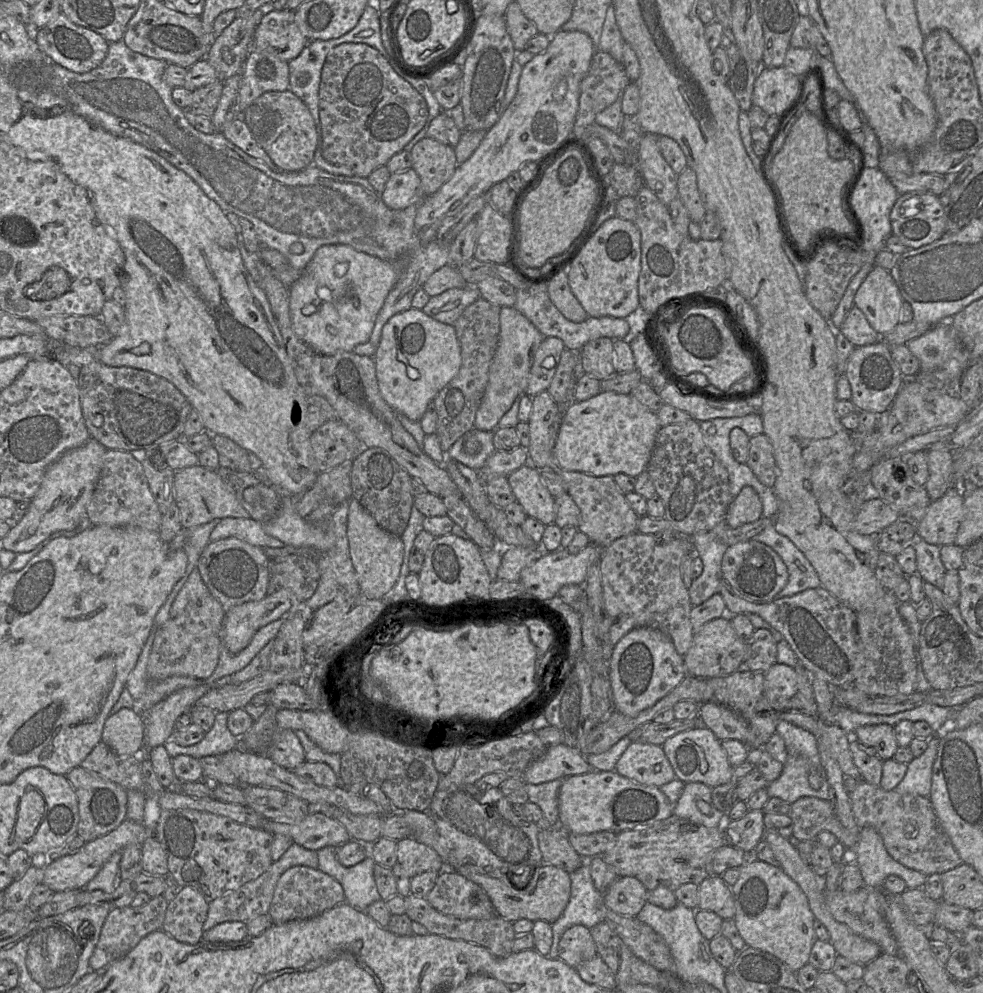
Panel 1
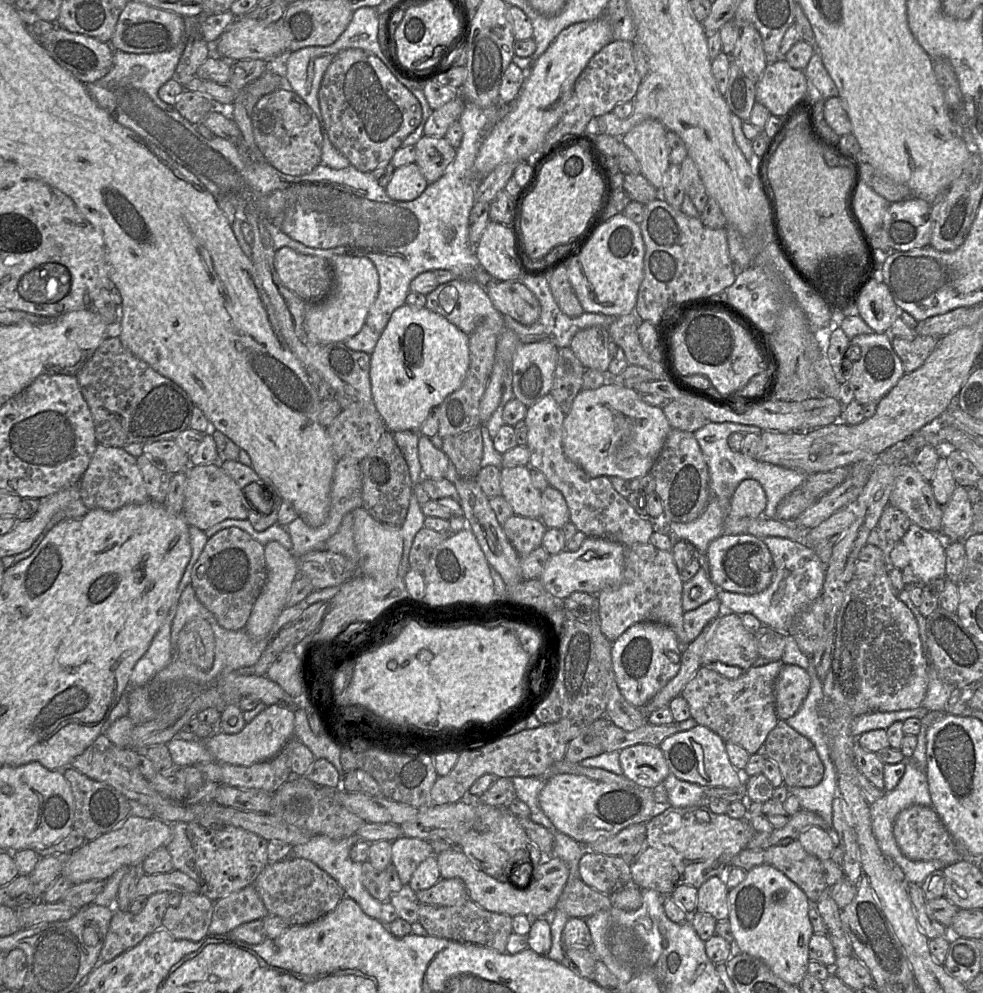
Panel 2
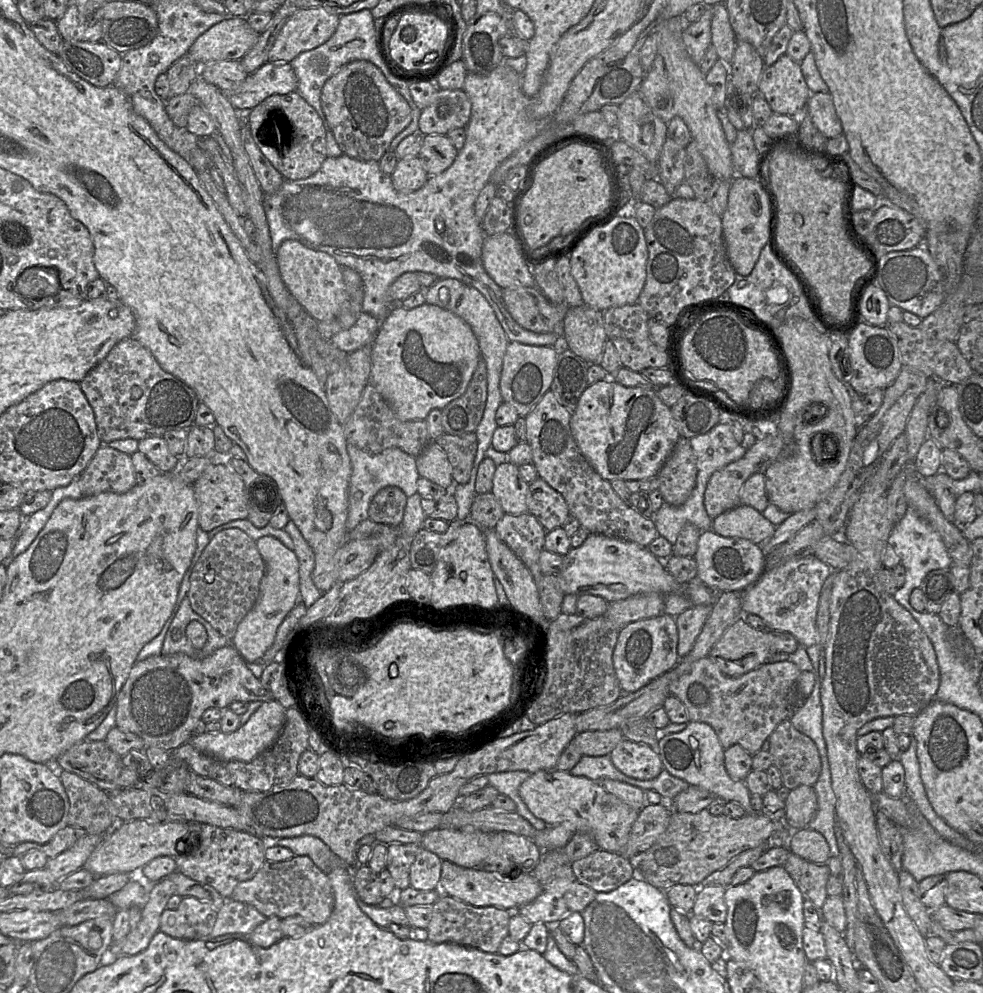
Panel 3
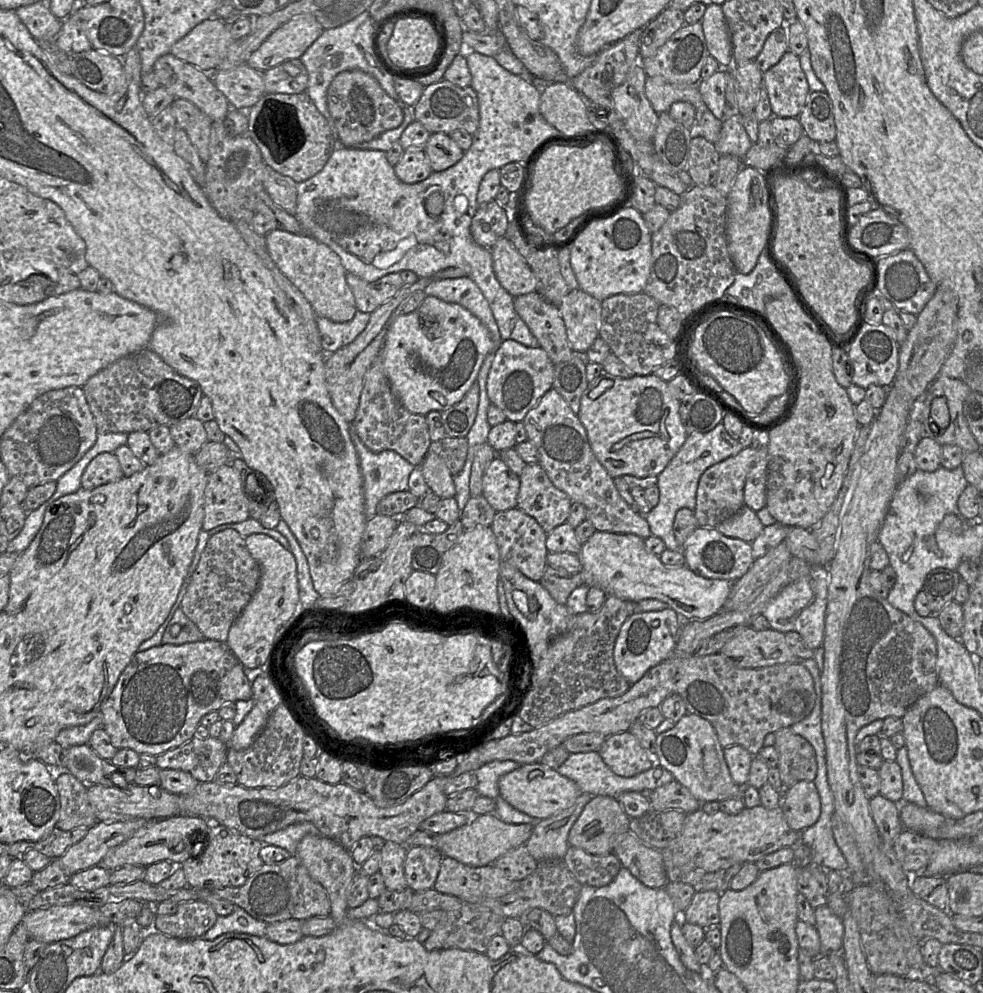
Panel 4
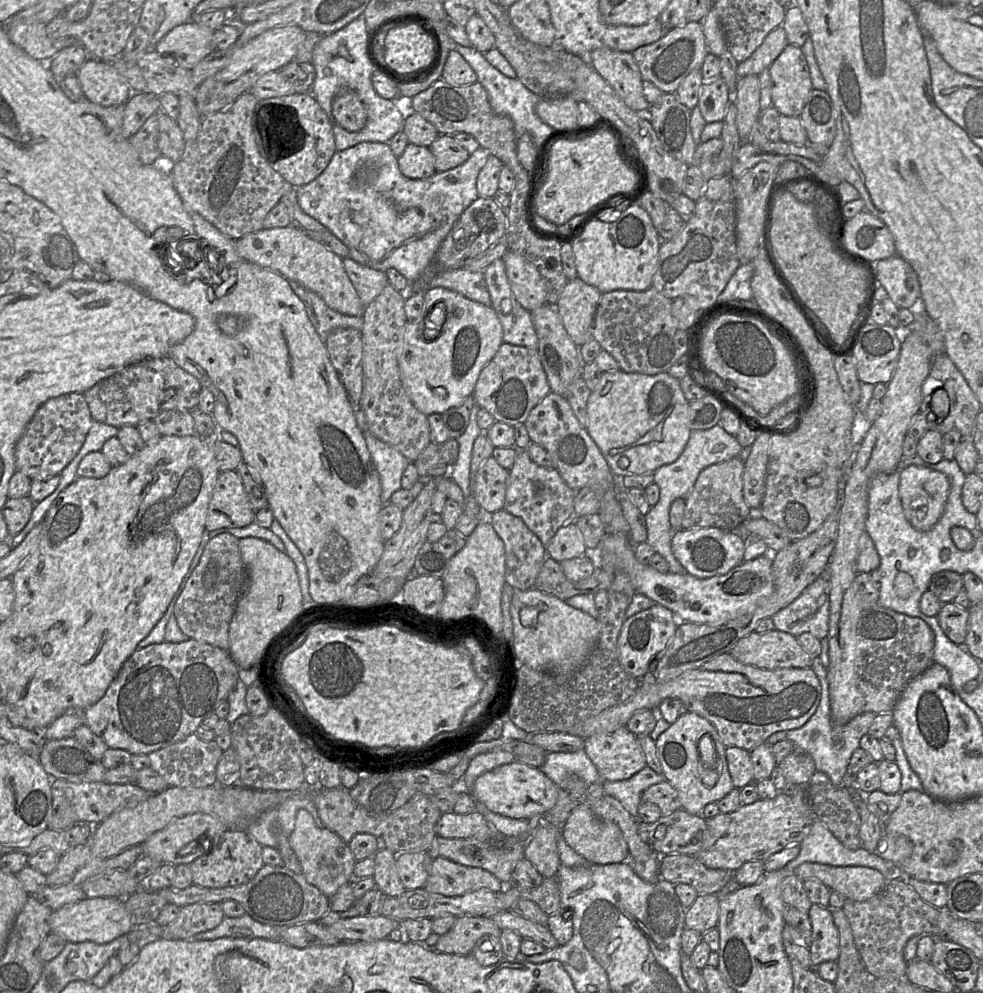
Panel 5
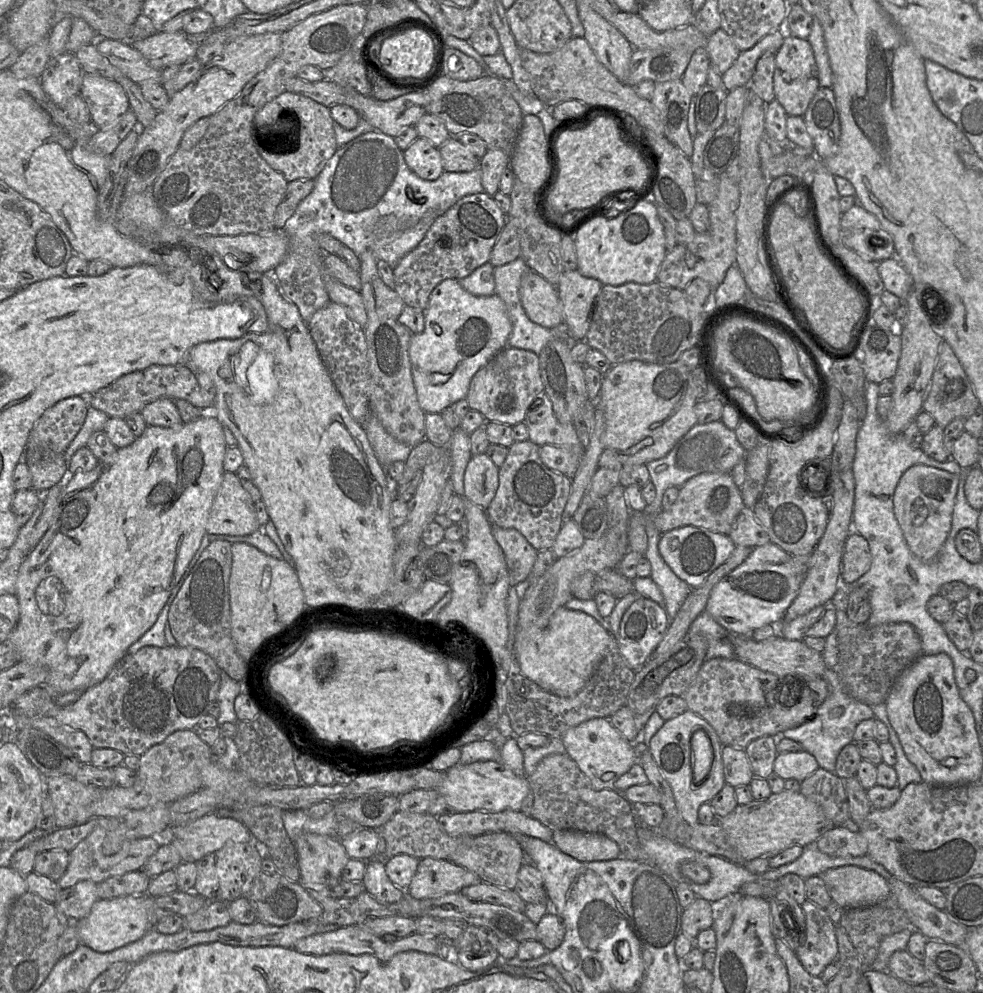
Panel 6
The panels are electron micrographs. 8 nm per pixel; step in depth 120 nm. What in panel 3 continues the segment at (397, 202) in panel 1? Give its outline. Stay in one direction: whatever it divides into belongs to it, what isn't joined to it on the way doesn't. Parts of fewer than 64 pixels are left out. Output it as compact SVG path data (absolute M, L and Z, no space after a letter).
M418 156L399 160L391 174L394 188L401 193L419 190L426 184L429 177Z

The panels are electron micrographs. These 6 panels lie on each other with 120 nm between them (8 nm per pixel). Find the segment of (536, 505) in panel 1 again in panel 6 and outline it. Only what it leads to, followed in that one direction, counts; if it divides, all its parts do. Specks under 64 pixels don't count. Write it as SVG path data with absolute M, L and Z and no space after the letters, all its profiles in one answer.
M485 453L472 455L464 473L463 497L486 510L498 486L499 467Z

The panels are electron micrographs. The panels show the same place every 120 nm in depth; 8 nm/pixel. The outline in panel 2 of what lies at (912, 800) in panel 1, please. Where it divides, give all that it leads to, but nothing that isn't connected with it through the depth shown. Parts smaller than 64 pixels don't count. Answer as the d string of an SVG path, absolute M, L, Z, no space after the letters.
M915 804L902 810L894 821L893 835L901 853L912 861L940 861L948 866L962 860L954 839L933 807Z

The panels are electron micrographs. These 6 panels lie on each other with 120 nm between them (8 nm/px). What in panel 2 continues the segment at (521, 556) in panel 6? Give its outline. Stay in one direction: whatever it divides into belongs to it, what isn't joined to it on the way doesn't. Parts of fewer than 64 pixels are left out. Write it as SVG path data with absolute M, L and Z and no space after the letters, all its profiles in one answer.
M517 515L509 517L502 528L519 556L527 556L542 546L542 538L547 530L541 519Z

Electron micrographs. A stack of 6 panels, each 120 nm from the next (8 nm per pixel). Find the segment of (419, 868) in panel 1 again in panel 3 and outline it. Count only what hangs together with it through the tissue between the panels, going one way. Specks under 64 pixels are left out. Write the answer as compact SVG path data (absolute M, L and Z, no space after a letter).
M421 843L387 845L386 869L394 880L397 892L410 886L410 867L420 849Z

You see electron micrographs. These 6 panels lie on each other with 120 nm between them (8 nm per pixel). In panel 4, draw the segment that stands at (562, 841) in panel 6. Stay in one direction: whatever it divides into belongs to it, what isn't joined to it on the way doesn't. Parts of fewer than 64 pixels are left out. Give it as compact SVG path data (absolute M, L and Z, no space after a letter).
M596 795L571 827L568 844L593 855L613 853L616 837L629 831L630 820L616 798Z

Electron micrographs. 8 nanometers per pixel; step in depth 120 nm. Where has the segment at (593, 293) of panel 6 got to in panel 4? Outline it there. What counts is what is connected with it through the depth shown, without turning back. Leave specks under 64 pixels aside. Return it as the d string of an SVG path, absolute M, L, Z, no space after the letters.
M580 288L570 290L559 305L572 350L583 355L599 337L601 302Z

